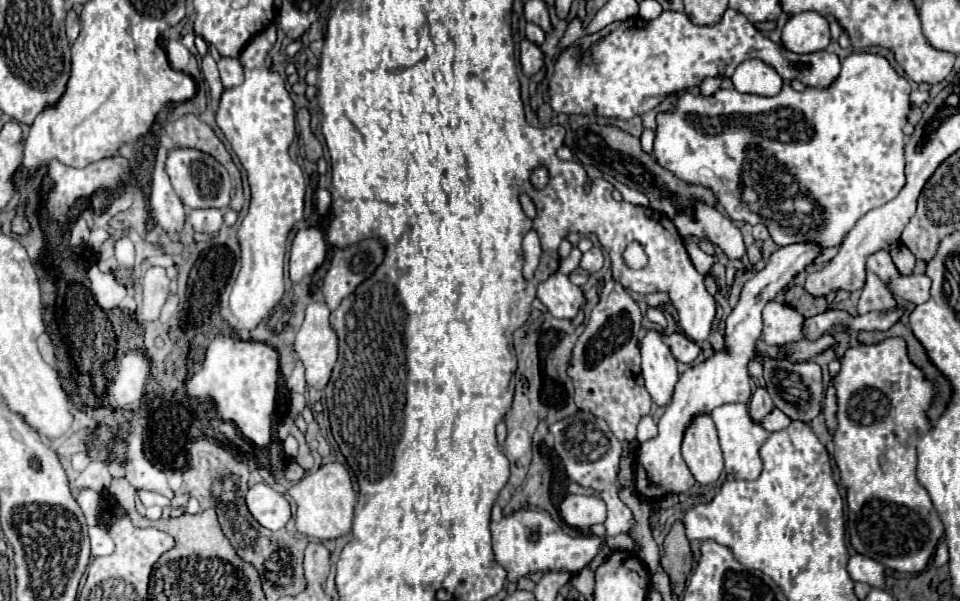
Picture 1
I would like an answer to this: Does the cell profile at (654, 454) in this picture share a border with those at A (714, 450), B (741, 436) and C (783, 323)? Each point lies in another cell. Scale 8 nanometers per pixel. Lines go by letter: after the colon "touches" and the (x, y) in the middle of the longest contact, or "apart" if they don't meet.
A: touches (681, 444)
B: touches (727, 403)
C: touches (762, 317)

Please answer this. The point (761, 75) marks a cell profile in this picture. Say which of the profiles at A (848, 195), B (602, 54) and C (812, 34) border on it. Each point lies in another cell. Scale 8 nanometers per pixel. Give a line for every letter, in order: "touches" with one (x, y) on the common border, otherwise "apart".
A: touches (757, 94)
B: touches (762, 62)
C: apart

